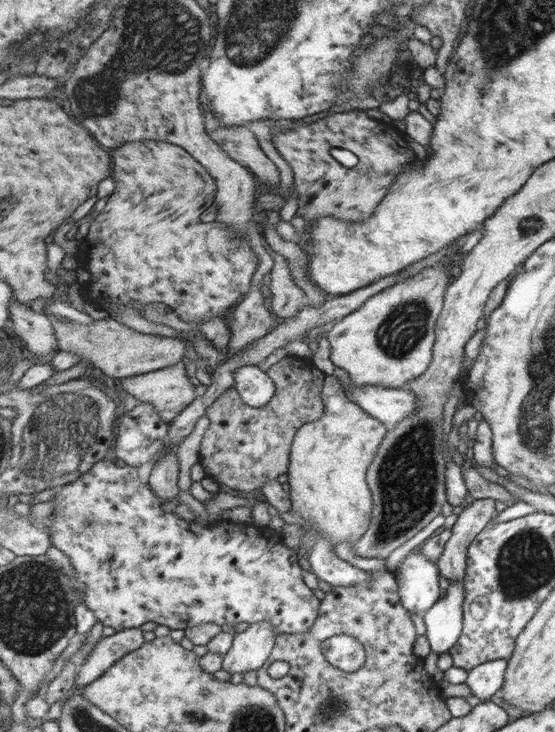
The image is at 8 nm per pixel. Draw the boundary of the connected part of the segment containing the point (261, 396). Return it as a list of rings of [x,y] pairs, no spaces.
[[[242,366],[234,370],[234,388],[244,403],[252,408],[266,407],[277,391],[275,381],[257,366]]]

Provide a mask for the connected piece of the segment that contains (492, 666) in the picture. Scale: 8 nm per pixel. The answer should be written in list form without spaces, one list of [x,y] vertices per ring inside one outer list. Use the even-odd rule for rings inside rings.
[[[490,660],[474,666],[467,671],[466,684],[472,690],[472,694],[481,700],[490,700],[496,692],[499,692],[504,684],[504,674],[506,674],[507,660]]]

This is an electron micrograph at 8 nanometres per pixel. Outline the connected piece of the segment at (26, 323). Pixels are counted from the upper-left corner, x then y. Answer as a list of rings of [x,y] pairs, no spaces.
[[[20,299],[12,303],[11,326],[17,336],[26,342],[26,348],[33,355],[32,358],[39,359],[54,350],[60,350],[60,342],[51,316],[45,313],[38,314]]]

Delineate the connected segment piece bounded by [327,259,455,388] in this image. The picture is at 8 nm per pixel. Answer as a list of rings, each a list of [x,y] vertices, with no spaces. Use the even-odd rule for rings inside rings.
[[[442,259],[432,266],[426,266],[418,274],[406,277],[374,295],[358,309],[334,325],[327,333],[330,343],[330,360],[337,369],[348,372],[351,384],[356,387],[362,385],[376,385],[386,388],[398,388],[406,382],[411,384],[412,379],[419,378],[424,374],[432,362],[432,344],[434,344],[434,328],[438,328],[436,320],[440,318],[442,304],[446,297],[442,296],[447,292],[449,284],[453,281],[455,273],[450,262]]]

